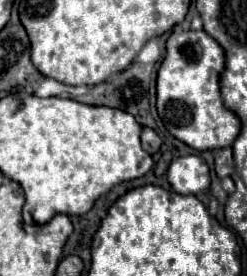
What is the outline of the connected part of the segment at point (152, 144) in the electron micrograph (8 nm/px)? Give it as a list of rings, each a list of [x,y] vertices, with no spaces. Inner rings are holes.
[[[143,129],[143,133],[141,133],[141,143],[143,143],[143,149],[149,153],[149,155],[155,155],[155,153],[159,153],[159,149],[161,149],[161,139],[159,139],[159,135],[153,131],[153,129]]]

